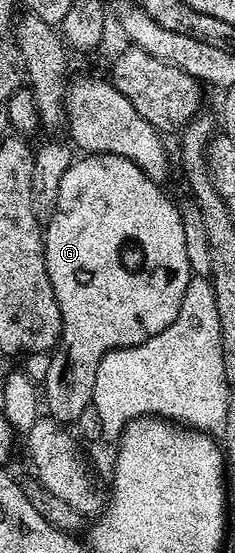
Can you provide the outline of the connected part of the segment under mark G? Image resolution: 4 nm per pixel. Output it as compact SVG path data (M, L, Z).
M114 154L81 155L62 174L58 206L43 229L46 270L58 302L62 328L60 343L51 353L52 361L44 372L42 400L45 405L48 403L47 415L60 425L75 425L82 410L91 405L94 378L104 355L115 348L146 342L146 338L154 338L154 334L166 330L178 318L186 286L194 273L186 258L181 209L172 205L164 190L134 162Z

